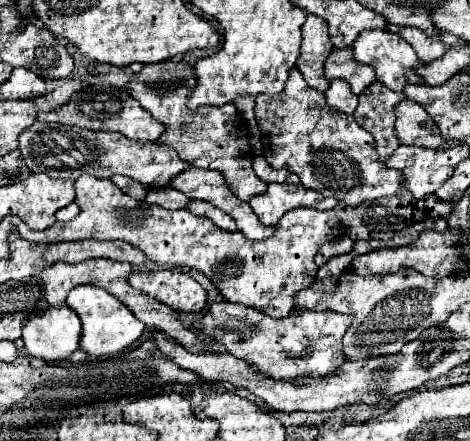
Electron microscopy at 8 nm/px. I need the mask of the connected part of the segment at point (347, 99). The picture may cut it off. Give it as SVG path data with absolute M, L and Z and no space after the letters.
M343 79L331 81L331 87L327 89L325 97L331 107L337 107L339 111L345 111L347 115L353 115L353 111L357 107L357 95L351 93L349 85Z

